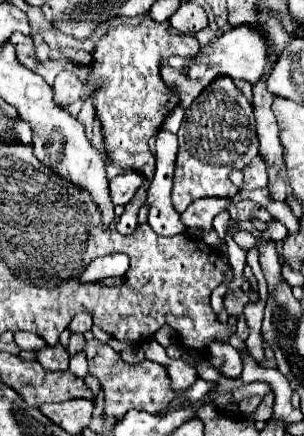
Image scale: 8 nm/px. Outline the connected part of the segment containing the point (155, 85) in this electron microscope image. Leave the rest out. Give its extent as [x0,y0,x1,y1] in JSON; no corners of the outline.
[54,16,200,234]

